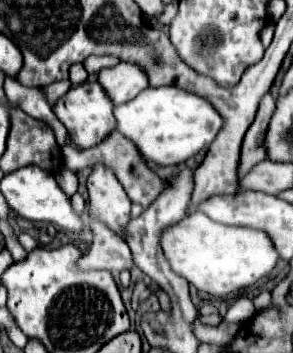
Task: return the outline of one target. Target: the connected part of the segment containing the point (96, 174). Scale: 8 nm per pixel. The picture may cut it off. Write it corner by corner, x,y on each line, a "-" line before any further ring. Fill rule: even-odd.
102,162
96,164
88,176
88,194
90,212
106,222
116,234
122,234
130,220
130,200
116,174

